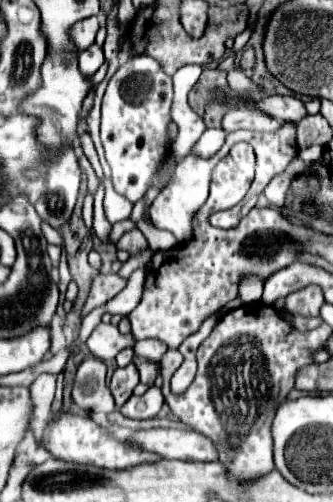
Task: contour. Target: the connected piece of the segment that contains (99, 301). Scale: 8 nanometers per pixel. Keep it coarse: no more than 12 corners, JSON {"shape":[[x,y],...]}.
{"shape":[[98,274],[92,280],[82,318],[127,284],[118,274]]}

